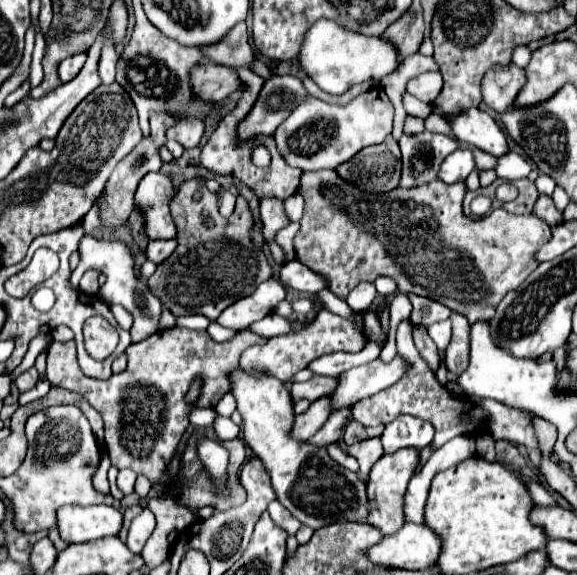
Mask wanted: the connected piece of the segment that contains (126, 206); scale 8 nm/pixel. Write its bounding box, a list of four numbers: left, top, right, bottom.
[101,157,161,229]

